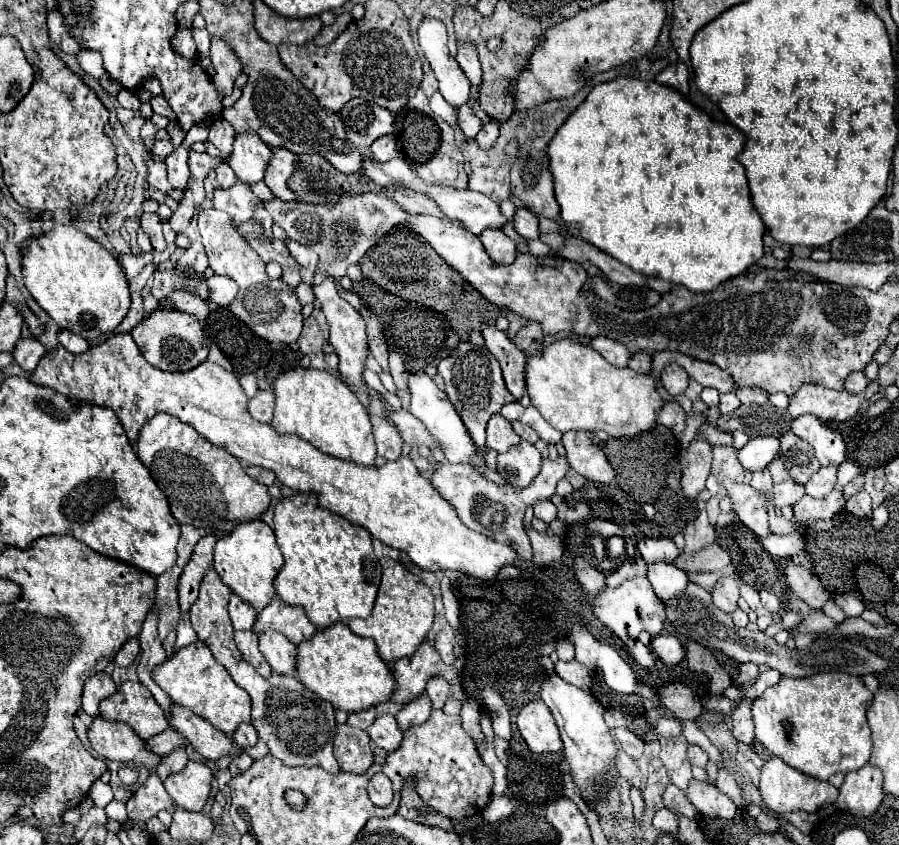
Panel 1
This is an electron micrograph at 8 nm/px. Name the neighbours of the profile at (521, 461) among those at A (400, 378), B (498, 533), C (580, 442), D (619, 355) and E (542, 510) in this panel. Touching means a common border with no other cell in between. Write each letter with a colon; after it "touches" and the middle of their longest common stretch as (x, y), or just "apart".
A: apart
B: touches (531, 482)
C: apart
D: apart
E: apart

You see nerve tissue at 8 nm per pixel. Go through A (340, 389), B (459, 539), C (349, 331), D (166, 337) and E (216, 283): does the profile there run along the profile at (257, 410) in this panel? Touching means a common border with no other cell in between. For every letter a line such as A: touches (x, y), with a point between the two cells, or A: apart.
A: touches (274, 404)
B: touches (252, 417)
C: apart
D: apart
E: apart

